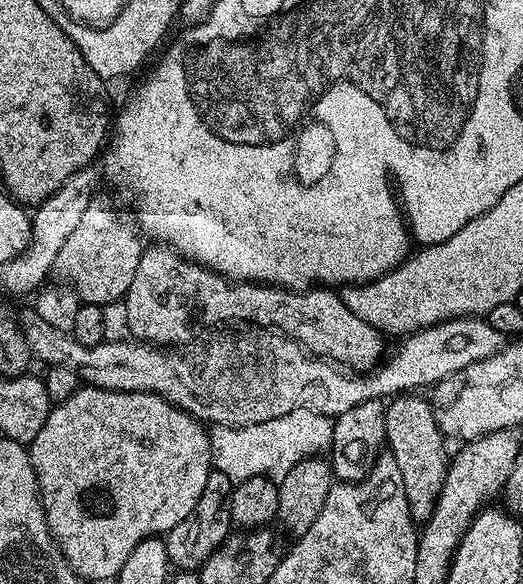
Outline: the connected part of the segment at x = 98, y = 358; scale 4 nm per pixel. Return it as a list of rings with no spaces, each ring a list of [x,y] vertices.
[[[32,309],[19,310],[17,317],[18,327],[24,333],[24,341],[28,341],[31,356],[37,362],[39,359],[40,362],[46,363],[47,368],[70,369],[83,384],[99,387],[105,391],[147,391],[167,399],[172,406],[187,411],[203,424],[213,426],[256,425],[257,422],[283,417],[294,409],[310,409],[314,413],[337,417],[340,413],[348,413],[348,409],[352,409],[353,406],[360,405],[360,401],[373,399],[386,401],[399,393],[414,393],[422,389],[418,387],[433,388],[446,377],[459,373],[460,369],[492,357],[504,346],[504,337],[496,333],[496,329],[492,329],[492,325],[485,317],[449,319],[417,331],[414,335],[405,336],[399,342],[402,344],[394,352],[391,350],[372,370],[365,373],[351,373],[333,362],[311,355],[295,339],[289,339],[281,331],[266,325],[226,325],[221,329],[211,330],[205,337],[185,345],[103,341],[89,347],[74,339],[71,332],[61,331],[48,325],[48,321],[44,321],[44,317],[40,317],[40,313]]]

